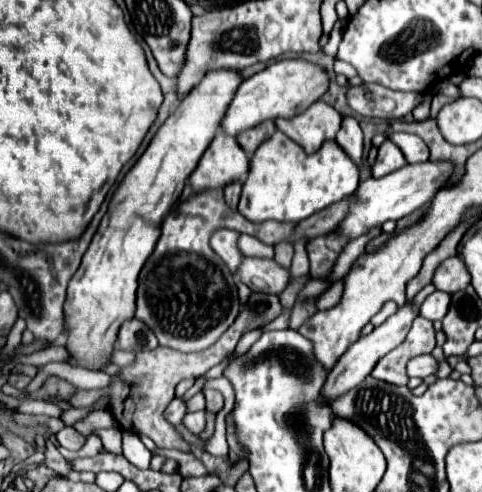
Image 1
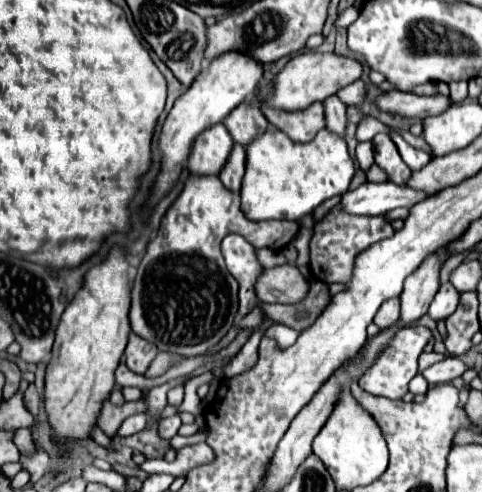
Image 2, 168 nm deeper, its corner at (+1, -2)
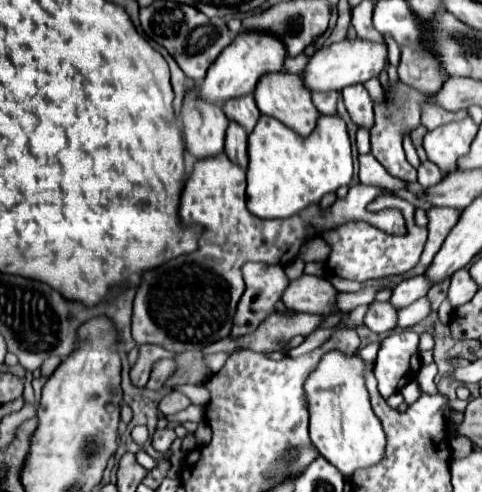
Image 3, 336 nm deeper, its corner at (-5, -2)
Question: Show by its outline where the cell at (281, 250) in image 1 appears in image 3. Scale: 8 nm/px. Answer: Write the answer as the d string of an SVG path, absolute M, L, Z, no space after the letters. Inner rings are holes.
M318 236L318 238L312 238L310 242L306 242L302 248L300 248L300 258L304 262L324 262L330 254L330 246Z

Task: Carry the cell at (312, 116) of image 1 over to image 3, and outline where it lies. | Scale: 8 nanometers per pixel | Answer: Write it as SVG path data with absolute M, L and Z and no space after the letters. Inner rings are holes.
M284 72L264 74L264 78L260 78L260 82L254 90L254 100L262 114L280 120L282 124L286 124L300 136L310 136L310 132L316 128L316 122L320 118L320 112L312 104L308 90L304 90L300 76L296 76L296 74L284 74Z

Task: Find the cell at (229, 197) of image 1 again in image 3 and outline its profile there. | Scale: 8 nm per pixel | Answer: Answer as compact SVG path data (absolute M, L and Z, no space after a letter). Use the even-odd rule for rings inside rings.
M230 122L226 132L226 156L234 164L248 168L248 134L236 122Z

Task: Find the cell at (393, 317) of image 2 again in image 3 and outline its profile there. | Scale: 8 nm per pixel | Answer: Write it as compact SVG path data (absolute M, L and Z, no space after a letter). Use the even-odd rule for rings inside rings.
M420 298L410 306L396 310L396 314L398 314L398 322L396 322L398 328L412 328L414 324L418 324L430 314L430 302L428 298Z

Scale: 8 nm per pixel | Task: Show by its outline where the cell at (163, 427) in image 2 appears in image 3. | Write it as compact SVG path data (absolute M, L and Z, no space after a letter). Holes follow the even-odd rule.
M162 428L162 430L156 430L156 432L154 432L154 436L152 436L152 446L154 446L158 452L166 452L174 440L176 440L176 432L174 432L172 428Z

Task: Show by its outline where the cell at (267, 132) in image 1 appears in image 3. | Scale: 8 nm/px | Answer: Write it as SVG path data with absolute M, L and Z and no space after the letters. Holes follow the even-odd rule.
M248 94L244 98L236 98L236 100L224 102L222 110L228 116L228 120L240 124L248 134L254 130L256 122L260 120L260 110L258 110L252 94Z

